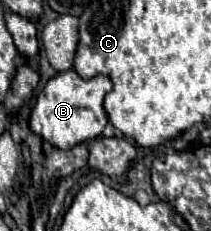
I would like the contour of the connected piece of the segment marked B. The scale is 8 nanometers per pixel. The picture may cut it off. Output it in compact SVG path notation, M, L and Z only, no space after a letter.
M75 70L59 72L53 76L47 86L37 96L37 102L29 116L31 132L39 134L51 146L59 150L69 150L81 142L89 142L99 138L107 120L103 110L103 98L111 92L111 80L107 76L95 76L91 80L83 80Z

